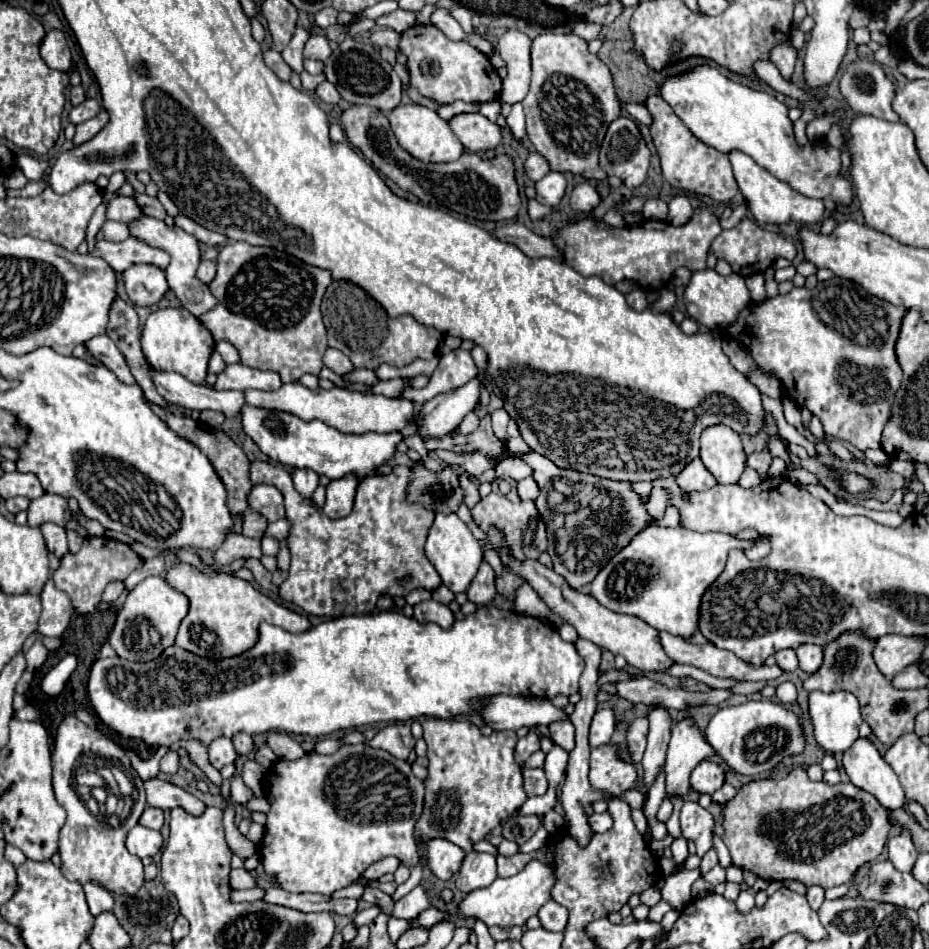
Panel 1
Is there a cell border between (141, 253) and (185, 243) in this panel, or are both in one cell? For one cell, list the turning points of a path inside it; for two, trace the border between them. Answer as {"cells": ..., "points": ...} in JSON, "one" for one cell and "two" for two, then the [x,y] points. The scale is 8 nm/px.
{"cells":"two","points":[[129,237],[167,252],[170,256],[170,262],[165,271]]}

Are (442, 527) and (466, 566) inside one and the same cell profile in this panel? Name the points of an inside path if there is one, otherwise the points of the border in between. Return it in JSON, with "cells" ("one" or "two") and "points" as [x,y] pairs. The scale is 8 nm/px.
{"cells":"one","points":[[459,559]]}

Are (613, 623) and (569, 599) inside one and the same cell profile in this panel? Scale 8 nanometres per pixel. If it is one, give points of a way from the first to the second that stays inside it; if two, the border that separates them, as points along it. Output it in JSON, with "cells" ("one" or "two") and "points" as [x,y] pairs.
{"cells":"one","points":[[593,615]]}

